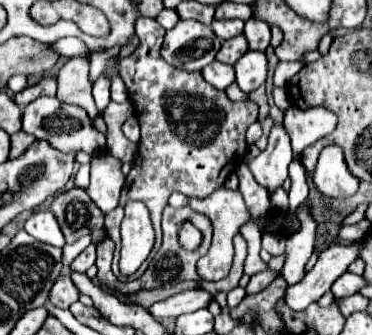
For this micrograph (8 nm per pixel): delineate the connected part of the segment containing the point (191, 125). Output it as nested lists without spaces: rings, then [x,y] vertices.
[[[138,16],[136,36],[140,38],[140,44],[130,56],[120,60],[120,78],[124,80],[124,84],[128,88],[130,102],[134,104],[134,114],[142,126],[142,138],[138,144],[136,166],[132,166],[132,170],[126,178],[128,184],[126,184],[124,192],[126,192],[126,200],[142,200],[148,206],[156,234],[155,243],[148,258],[133,275],[128,276],[128,282],[142,276],[162,244],[162,210],[168,204],[168,196],[172,192],[182,192],[184,196],[206,198],[216,188],[220,188],[224,184],[224,180],[238,168],[238,164],[246,156],[248,142],[246,142],[244,134],[246,134],[246,128],[258,118],[258,106],[252,100],[232,102],[226,96],[226,92],[214,90],[202,78],[200,72],[184,72],[184,70],[176,70],[174,66],[170,66],[160,56],[164,34],[166,34],[166,30],[162,26],[158,26],[158,22],[154,18]]]

